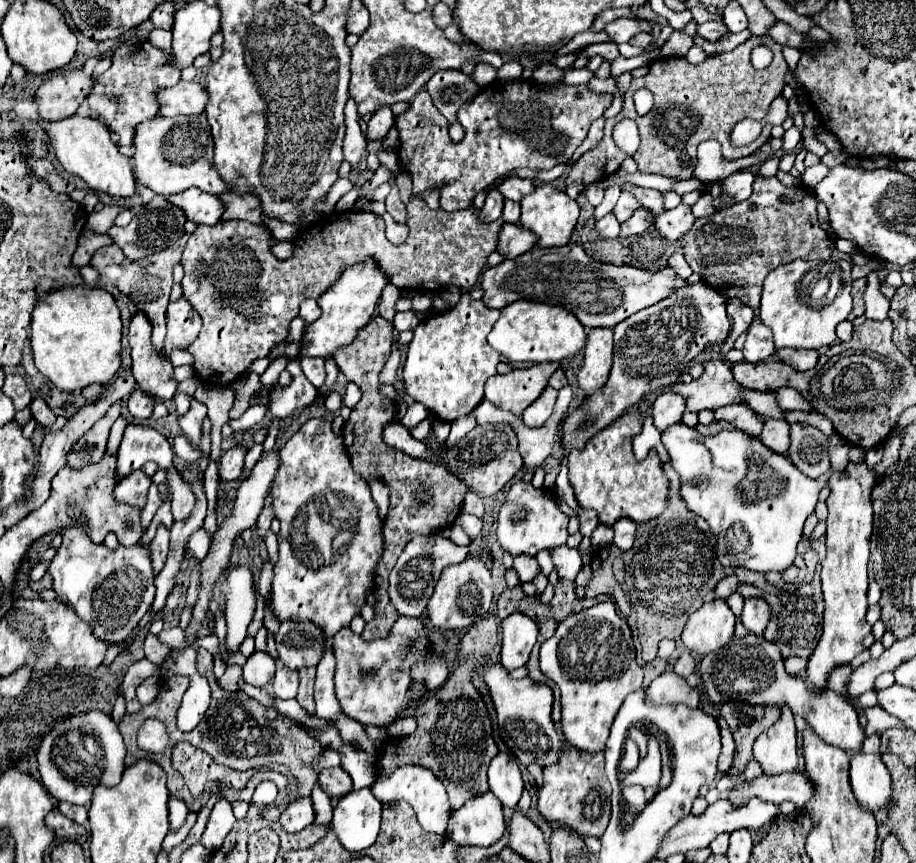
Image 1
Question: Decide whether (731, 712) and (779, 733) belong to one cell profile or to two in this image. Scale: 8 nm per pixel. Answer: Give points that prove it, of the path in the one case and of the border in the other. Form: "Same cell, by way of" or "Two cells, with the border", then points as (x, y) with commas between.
Two cells, with the border (754, 759), (752, 748), (757, 737), (760, 737), (779, 720), (781, 710)

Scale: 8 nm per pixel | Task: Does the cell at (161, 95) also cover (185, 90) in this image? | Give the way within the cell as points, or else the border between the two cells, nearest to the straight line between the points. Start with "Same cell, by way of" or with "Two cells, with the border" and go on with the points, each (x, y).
Same cell, by way of (173, 96)

